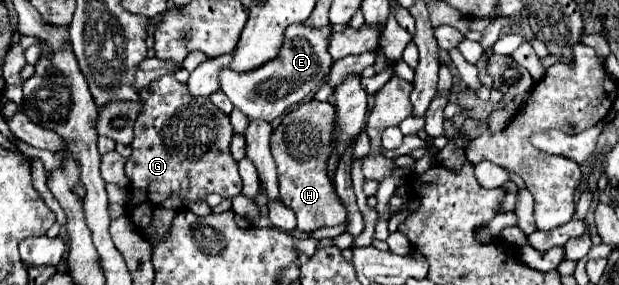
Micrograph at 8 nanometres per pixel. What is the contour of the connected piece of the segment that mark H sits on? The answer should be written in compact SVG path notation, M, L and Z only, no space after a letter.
M308 101L298 109L290 111L282 123L274 129L270 145L272 157L278 169L280 181L280 197L282 201L296 213L298 231L314 231L320 227L336 227L346 221L346 211L338 197L334 195L334 187L326 177L326 159L330 155L330 125L332 125L332 103Z

